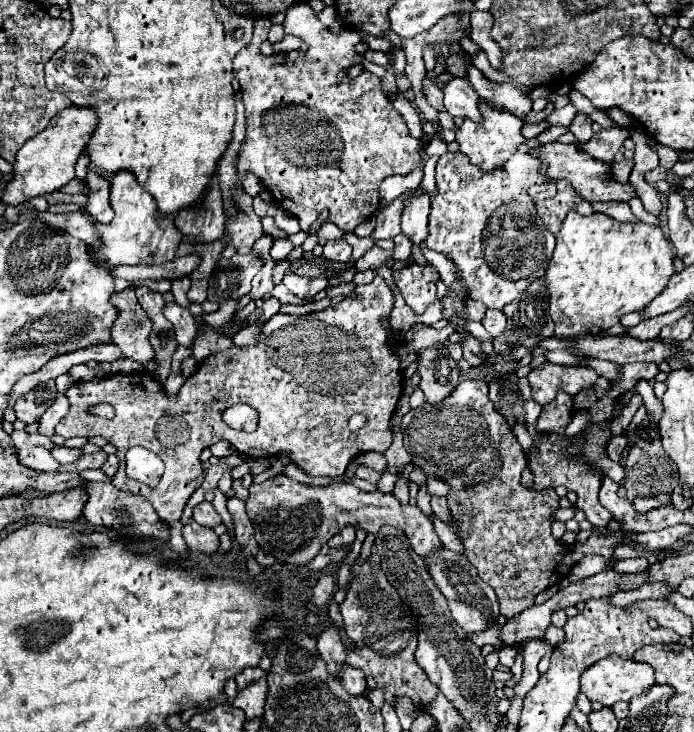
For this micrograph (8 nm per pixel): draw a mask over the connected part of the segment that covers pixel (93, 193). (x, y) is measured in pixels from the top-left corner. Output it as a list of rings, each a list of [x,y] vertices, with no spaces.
[[[88,170],[88,176],[86,176],[86,184],[88,184],[88,202],[84,206],[84,210],[96,220],[96,222],[102,222],[102,224],[108,224],[112,222],[114,214],[112,214],[112,208],[110,208],[110,182],[96,174],[94,170]]]

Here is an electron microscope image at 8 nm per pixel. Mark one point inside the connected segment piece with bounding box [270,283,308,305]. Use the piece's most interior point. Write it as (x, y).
(279, 291)

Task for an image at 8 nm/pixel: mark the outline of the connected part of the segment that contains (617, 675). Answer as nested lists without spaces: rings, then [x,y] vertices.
[[[608,656],[596,664],[592,664],[584,674],[582,674],[582,692],[588,696],[590,702],[602,702],[604,706],[614,706],[620,700],[630,700],[642,692],[646,692],[654,684],[654,670],[648,664],[636,662],[632,658],[616,658]]]

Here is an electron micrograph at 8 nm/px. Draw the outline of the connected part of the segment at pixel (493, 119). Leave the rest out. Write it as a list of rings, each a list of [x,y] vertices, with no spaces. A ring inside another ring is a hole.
[[[480,104],[480,110],[484,114],[484,124],[476,124],[476,122],[464,120],[464,124],[456,132],[456,142],[460,146],[460,152],[466,154],[470,158],[470,162],[480,166],[484,172],[502,170],[504,162],[518,150],[520,144],[526,142],[526,138],[522,136],[524,122],[518,116],[514,116],[514,114],[490,110],[486,104]]]

